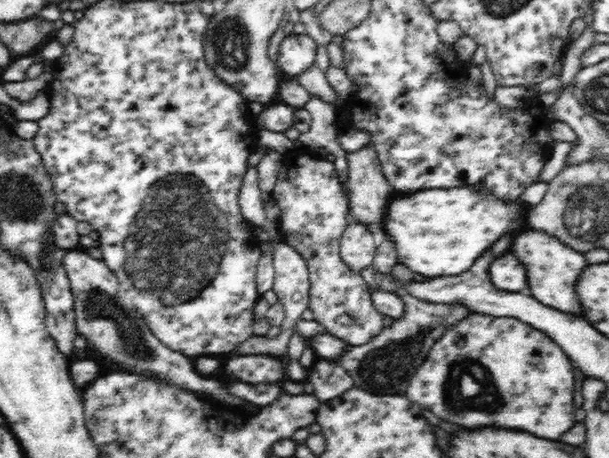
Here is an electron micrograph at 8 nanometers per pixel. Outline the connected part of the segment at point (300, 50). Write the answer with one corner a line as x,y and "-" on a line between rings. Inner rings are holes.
291,35
281,43
281,71
295,78
315,63
318,44
309,35

